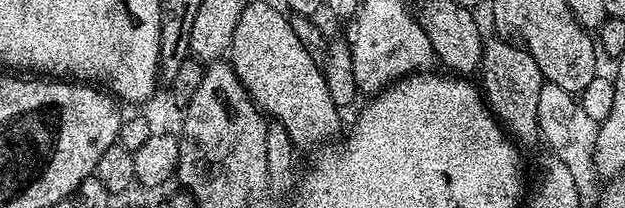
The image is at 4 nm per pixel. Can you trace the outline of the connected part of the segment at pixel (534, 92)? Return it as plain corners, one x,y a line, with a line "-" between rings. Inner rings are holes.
489,38
481,57
479,79
483,96
494,117
506,129
506,133
520,145
531,144
540,137
537,107
544,78
539,64
524,47
501,42
497,38

